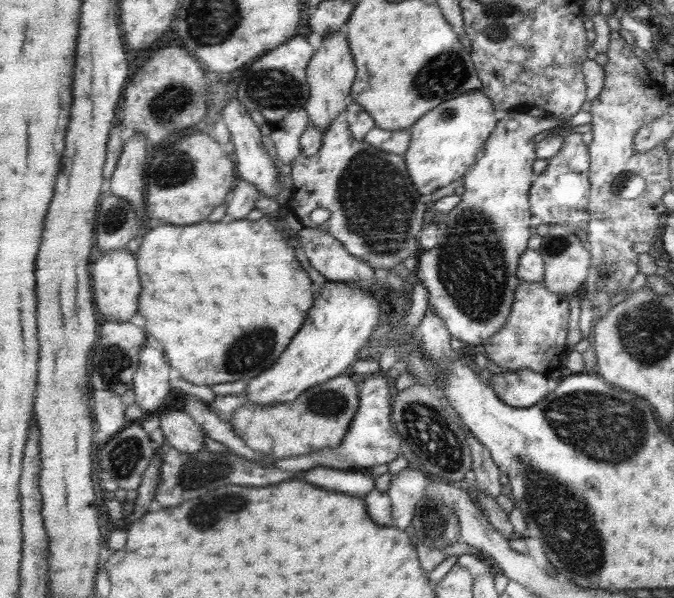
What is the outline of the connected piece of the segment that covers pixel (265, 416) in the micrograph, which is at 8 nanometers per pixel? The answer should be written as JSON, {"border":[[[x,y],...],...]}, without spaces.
{"border":[[[341,375],[310,388],[294,402],[256,406],[249,403],[230,420],[236,425],[238,434],[246,439],[250,447],[275,459],[304,456],[326,448],[340,448],[354,424],[354,418],[361,410],[360,379],[351,375]]]}

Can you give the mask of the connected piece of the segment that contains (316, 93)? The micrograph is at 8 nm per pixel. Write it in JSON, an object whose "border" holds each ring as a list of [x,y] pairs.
{"border":[[[334,32],[330,36],[323,38],[322,46],[318,48],[318,54],[310,62],[308,74],[311,84],[311,99],[308,101],[306,109],[311,114],[311,118],[322,132],[330,129],[334,120],[344,117],[349,106],[355,102],[353,98],[354,85],[358,80],[358,66],[352,46],[348,44],[348,32]]]}

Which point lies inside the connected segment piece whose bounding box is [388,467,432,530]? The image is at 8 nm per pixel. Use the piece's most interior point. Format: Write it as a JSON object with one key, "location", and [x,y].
{"location":[408,488]}

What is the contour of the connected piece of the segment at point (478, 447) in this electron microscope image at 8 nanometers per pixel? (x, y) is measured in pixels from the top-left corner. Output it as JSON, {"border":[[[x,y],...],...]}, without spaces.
{"border":[[[466,426],[468,431],[468,441],[472,445],[472,452],[474,455],[473,470],[476,474],[476,482],[478,490],[486,491],[488,495],[496,498],[502,493],[502,485],[500,483],[500,469],[496,466],[491,452],[486,448],[482,441],[471,432],[471,429]]]}

